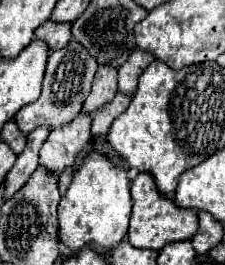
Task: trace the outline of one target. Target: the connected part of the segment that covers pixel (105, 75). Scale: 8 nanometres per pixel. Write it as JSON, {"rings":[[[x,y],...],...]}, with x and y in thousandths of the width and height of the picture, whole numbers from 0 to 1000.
{"rings":[[[436,253],[418,313],[409,313],[409,343],[382,366],[382,389],[373,389],[364,419],[373,426],[418,426],[462,389],[480,389],[524,343],[516,313],[524,306],[516,306],[516,260],[507,253]]]}

